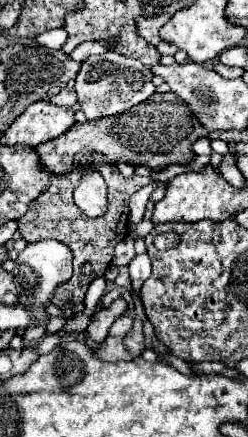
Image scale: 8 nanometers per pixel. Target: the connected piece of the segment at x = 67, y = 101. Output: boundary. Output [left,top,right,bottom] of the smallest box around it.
[49,89,77,107]

